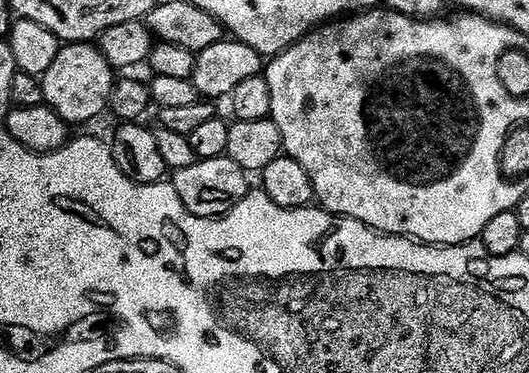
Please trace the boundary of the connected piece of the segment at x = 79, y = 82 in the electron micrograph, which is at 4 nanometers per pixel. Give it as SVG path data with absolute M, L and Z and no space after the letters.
M96 43L65 44L59 50L51 70L40 77L45 95L45 104L59 114L59 118L70 126L85 124L93 120L102 111L108 109L111 90L115 83L115 69L103 58Z

